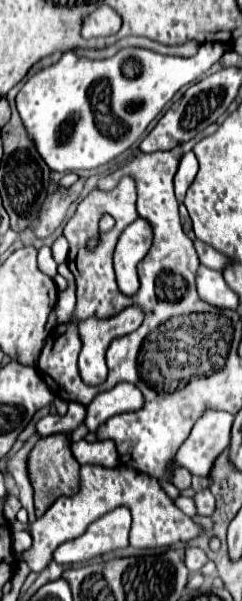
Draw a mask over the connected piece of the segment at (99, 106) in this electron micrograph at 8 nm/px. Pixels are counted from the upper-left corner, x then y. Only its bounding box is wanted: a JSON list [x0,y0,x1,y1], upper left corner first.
[16,42,226,172]

